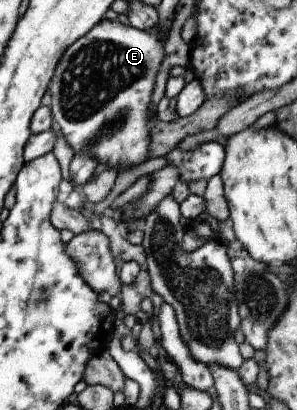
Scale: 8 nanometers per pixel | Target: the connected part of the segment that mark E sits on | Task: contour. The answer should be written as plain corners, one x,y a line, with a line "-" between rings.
103,18
88,33
64,49
47,90
51,97
51,117
73,152
72,155
82,153
83,156
94,157
96,165
104,164
105,169
115,169
116,173
148,159
150,129
161,118
157,112
152,113
149,104
154,77
164,57
164,43
166,37
158,35
158,23
152,29
138,31
130,25

